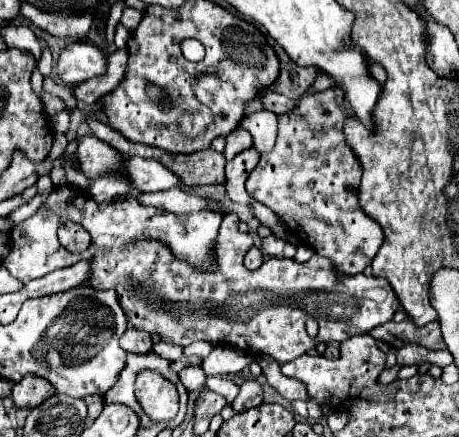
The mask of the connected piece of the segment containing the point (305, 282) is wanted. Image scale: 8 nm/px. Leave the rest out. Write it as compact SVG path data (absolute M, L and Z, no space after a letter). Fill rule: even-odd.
M235 213L223 217L213 245L215 269L211 271L201 271L181 261L171 247L157 239L143 239L105 251L103 255L93 255L85 283L95 291L115 289L121 307L125 301L123 311L129 325L149 335L157 333L163 343L181 347L193 341L231 345L255 357L271 357L279 365L307 353L319 343L343 343L353 335L365 335L391 321L399 309L399 301L385 279L365 277L363 273L339 279L331 271L331 263L321 255L313 255L307 263L271 259L259 269L249 271L243 265L243 257L253 246L253 239L249 233L239 231L237 225L239 217ZM309 317L319 323L315 339L305 333L305 321Z

